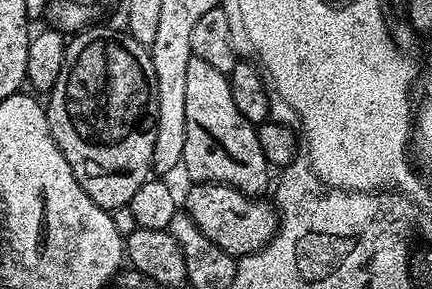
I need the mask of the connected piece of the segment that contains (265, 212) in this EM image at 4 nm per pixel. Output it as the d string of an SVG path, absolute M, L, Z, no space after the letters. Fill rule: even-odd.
M201 182L192 187L187 194L185 213L193 220L193 224L197 224L197 228L201 228L201 232L205 232L205 236L209 236L209 240L213 240L213 244L217 244L225 252L242 256L255 254L271 242L271 237L279 228L279 215L270 201L259 202L263 200L256 200L252 195L243 194L231 186L222 186L220 182Z

